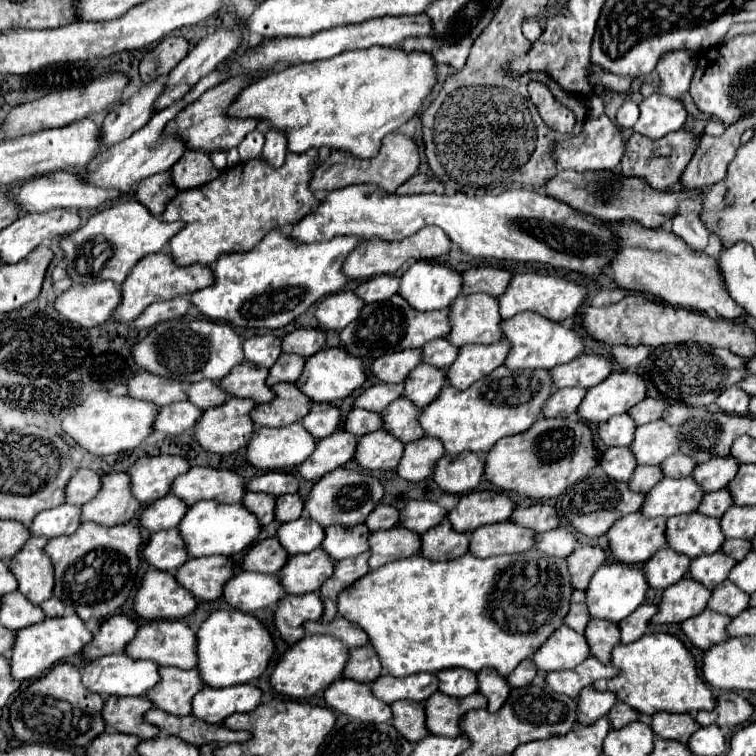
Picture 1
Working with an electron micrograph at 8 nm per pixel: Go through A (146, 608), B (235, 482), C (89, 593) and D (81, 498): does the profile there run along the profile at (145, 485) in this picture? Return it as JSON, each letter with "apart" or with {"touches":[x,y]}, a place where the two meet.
{"A":"apart","B":{"touches":[177,476]},"C":"apart","D":"apart"}

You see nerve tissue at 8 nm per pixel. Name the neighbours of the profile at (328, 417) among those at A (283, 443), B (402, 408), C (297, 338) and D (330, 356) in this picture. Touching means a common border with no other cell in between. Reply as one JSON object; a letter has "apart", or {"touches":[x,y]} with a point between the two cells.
{"A":{"touches":[308,431]},"B":"apart","C":"apart","D":{"touches":[325,402]}}

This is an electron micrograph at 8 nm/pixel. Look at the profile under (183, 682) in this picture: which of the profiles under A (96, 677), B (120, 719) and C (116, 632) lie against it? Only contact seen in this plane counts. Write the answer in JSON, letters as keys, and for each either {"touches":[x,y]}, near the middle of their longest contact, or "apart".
{"A":{"touches":[157,684]},"B":{"touches":[149,699]},"C":"apart"}

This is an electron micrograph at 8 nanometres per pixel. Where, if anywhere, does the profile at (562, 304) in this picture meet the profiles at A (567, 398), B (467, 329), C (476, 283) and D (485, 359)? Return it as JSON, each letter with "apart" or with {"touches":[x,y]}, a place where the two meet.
{"A":"apart","B":{"touches":[499,310]},"C":{"touches":[506,287]},"D":"apart"}

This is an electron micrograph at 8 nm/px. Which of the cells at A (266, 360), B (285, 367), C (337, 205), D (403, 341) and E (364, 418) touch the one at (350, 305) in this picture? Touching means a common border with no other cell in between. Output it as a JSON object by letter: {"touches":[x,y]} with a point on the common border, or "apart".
{"A":"apart","B":"apart","C":"apart","D":{"touches":[355,320]},"E":"apart"}

